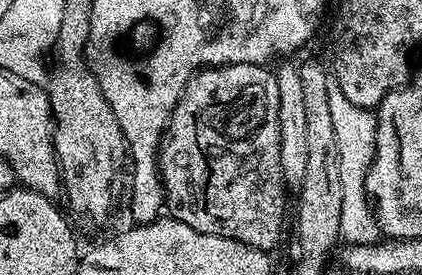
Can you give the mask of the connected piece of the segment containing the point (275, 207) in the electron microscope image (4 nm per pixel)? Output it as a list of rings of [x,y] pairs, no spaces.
[[[230,62],[223,66],[202,68],[194,74],[193,79],[185,85],[177,107],[169,117],[169,128],[161,139],[161,148],[158,155],[158,165],[161,171],[161,181],[165,185],[165,201],[167,210],[177,221],[195,228],[195,232],[223,236],[231,240],[239,240],[243,244],[255,247],[256,250],[272,251],[272,246],[281,242],[281,233],[285,230],[285,177],[281,171],[279,160],[279,144],[281,143],[281,129],[279,128],[279,88],[277,76],[272,69],[255,62]]]

